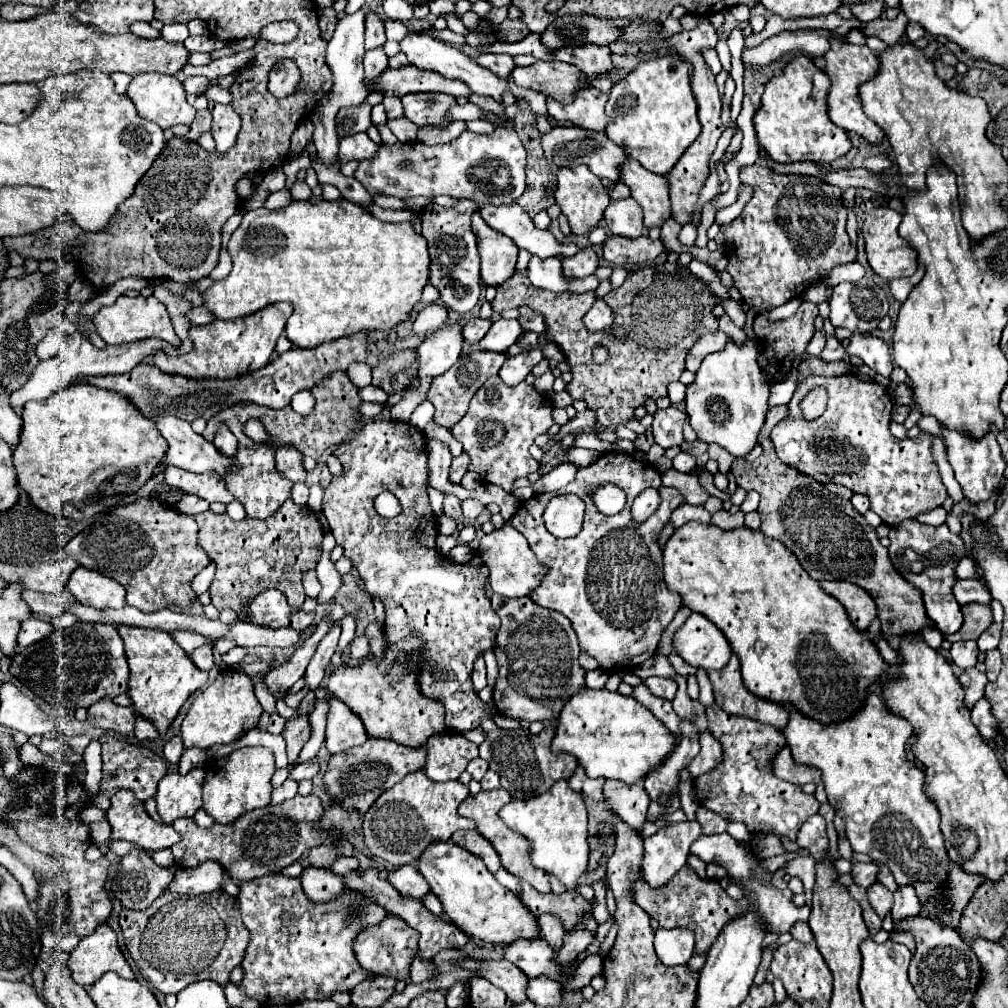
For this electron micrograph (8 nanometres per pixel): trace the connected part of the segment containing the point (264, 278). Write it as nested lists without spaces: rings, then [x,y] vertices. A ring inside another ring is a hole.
[[[337,199],[337,201],[319,201],[319,203],[311,203],[311,201],[291,201],[287,207],[275,209],[275,211],[267,211],[267,209],[255,209],[243,215],[241,225],[233,231],[231,241],[227,245],[227,249],[231,251],[233,257],[233,269],[229,273],[227,279],[223,281],[213,281],[213,285],[209,289],[203,291],[203,305],[217,317],[217,319],[239,319],[243,315],[251,315],[255,311],[259,311],[261,307],[269,305],[269,303],[277,303],[277,301],[289,301],[293,305],[293,315],[287,319],[287,337],[293,345],[297,347],[317,347],[321,343],[327,341],[335,341],[347,335],[353,335],[357,331],[371,331],[371,329],[389,329],[393,325],[397,325],[399,321],[405,321],[407,315],[411,313],[411,309],[417,305],[417,301],[421,299],[421,291],[427,285],[429,279],[429,253],[427,253],[427,241],[425,237],[417,235],[413,231],[413,227],[405,221],[405,223],[385,223],[379,221],[377,217],[373,217],[369,211],[365,211],[363,207],[345,201],[345,199]]]

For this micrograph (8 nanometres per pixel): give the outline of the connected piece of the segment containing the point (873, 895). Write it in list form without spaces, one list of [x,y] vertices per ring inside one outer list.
[[[875,881],[875,883],[867,889],[867,895],[869,895],[871,907],[875,909],[875,913],[877,913],[879,917],[885,917],[885,915],[891,911],[891,907],[893,907],[893,893],[891,893],[885,885],[881,885],[879,881]]]

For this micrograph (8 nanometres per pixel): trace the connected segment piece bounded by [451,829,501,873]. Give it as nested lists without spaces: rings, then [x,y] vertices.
[[[475,829],[473,831],[457,831],[457,833],[453,833],[451,841],[457,843],[459,847],[471,851],[473,855],[481,857],[491,873],[495,873],[501,867],[501,859],[497,857],[497,851],[493,849],[493,845],[489,845],[489,841],[485,837],[481,837],[481,833],[477,833]]]

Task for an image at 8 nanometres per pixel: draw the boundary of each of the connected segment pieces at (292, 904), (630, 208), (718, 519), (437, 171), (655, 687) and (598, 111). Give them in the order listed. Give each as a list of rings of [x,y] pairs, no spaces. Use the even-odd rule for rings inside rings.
[[[271,873],[257,881],[245,881],[241,885],[239,903],[243,923],[249,929],[249,947],[241,963],[243,979],[237,987],[245,993],[245,997],[255,999],[261,1007],[295,1005],[305,999],[331,999],[333,993],[349,993],[357,983],[371,977],[367,971],[361,969],[353,953],[353,939],[361,929],[379,923],[387,911],[361,893],[349,891],[337,901],[315,905],[303,895],[299,879],[287,879],[283,875]]]
[[[631,197],[611,201],[609,207],[605,209],[605,221],[613,235],[631,239],[643,235],[643,213],[637,201],[633,201]]]
[[[727,509],[723,511],[717,511],[711,515],[711,523],[717,525],[717,527],[723,527],[723,529],[735,529],[735,527],[741,527],[745,521],[745,513],[739,511],[739,513],[729,513]]]
[[[501,120],[491,135],[479,135],[465,131],[459,139],[445,145],[423,145],[423,143],[397,143],[393,147],[381,145],[375,157],[359,163],[355,177],[363,181],[363,187],[375,195],[385,193],[397,199],[425,195],[449,195],[449,197],[469,197],[477,205],[493,203],[507,205],[513,203],[525,191],[525,147],[521,145],[515,129],[507,129]],[[409,161],[407,169],[401,169],[399,163]]]
[[[647,677],[645,685],[649,687],[649,691],[657,697],[665,697],[665,699],[673,699],[675,691],[677,691],[677,683],[673,679],[665,679],[665,677]]]
[[[587,87],[575,93],[575,99],[569,105],[563,105],[559,101],[553,101],[553,97],[547,97],[547,111],[557,121],[571,121],[579,127],[603,131],[609,123],[609,117],[605,115],[605,103],[607,95],[601,93],[595,87]]]

